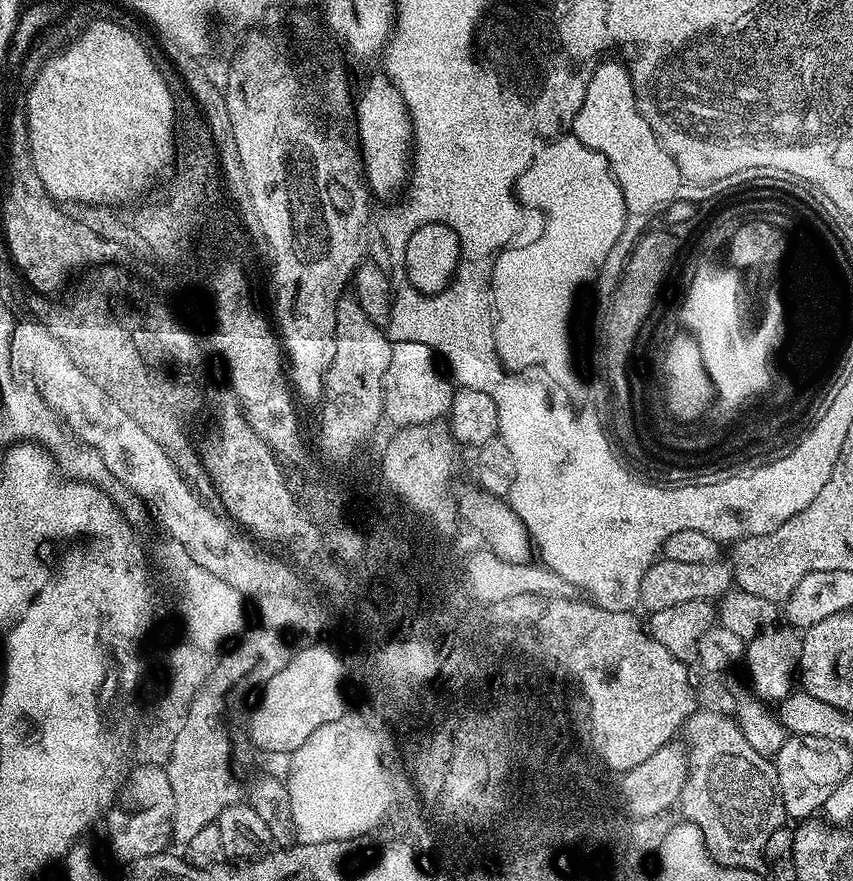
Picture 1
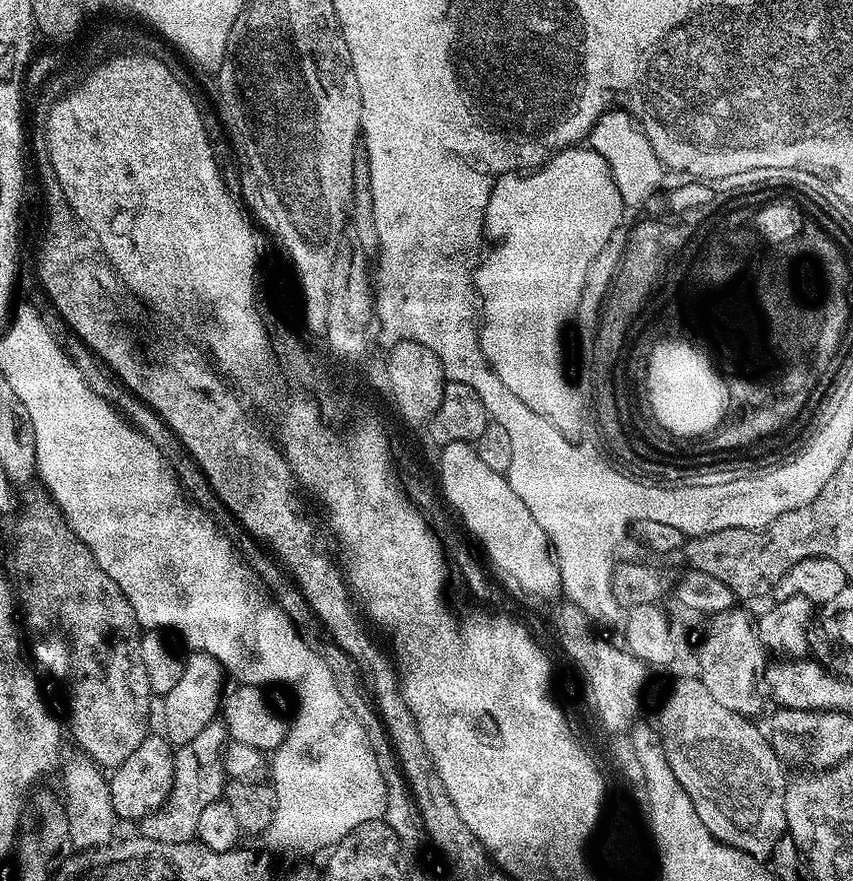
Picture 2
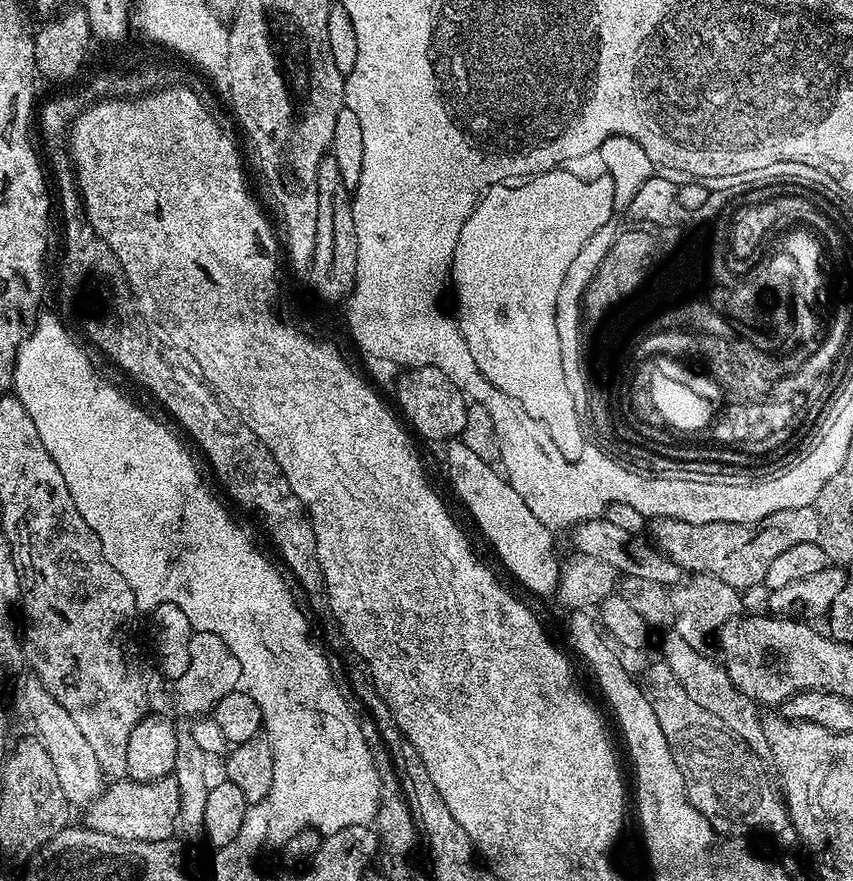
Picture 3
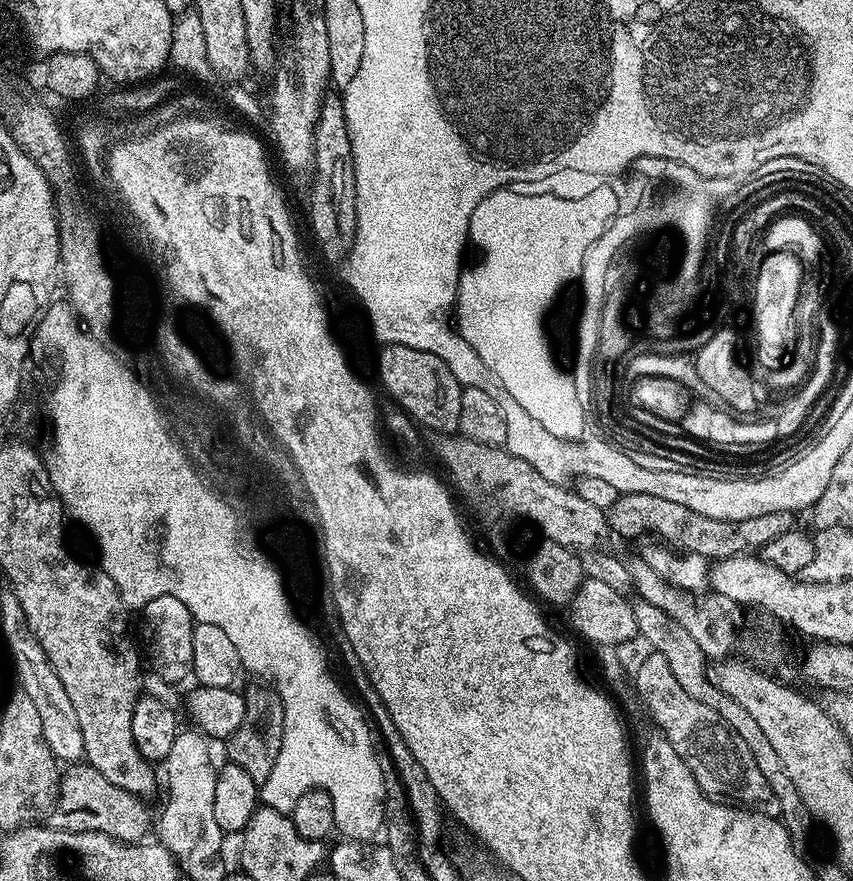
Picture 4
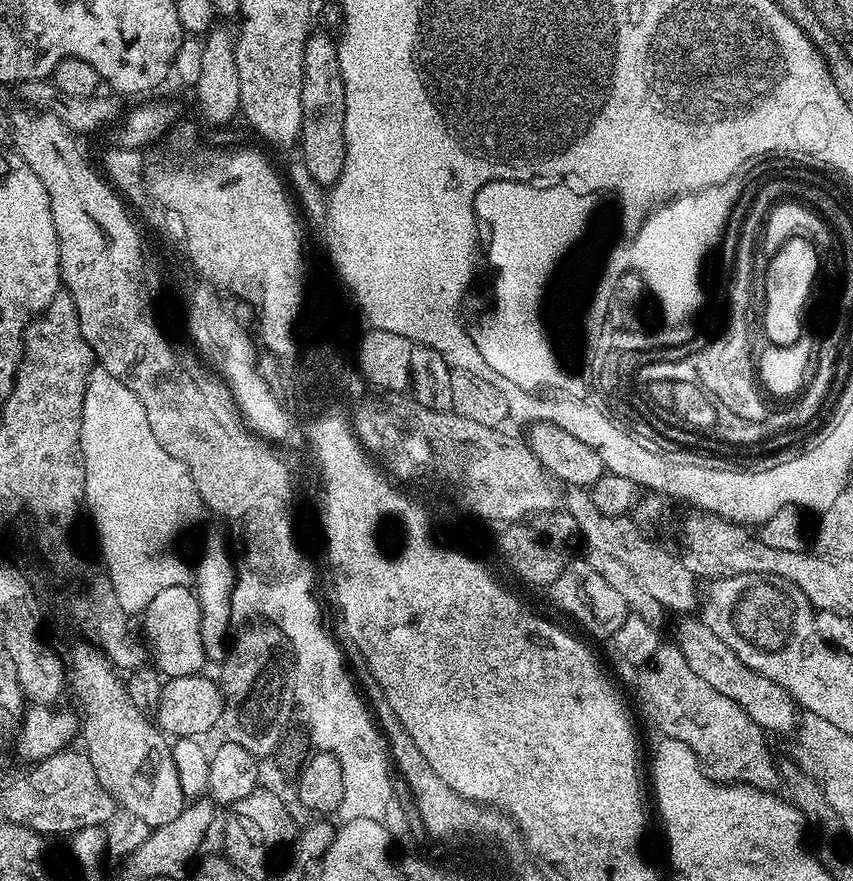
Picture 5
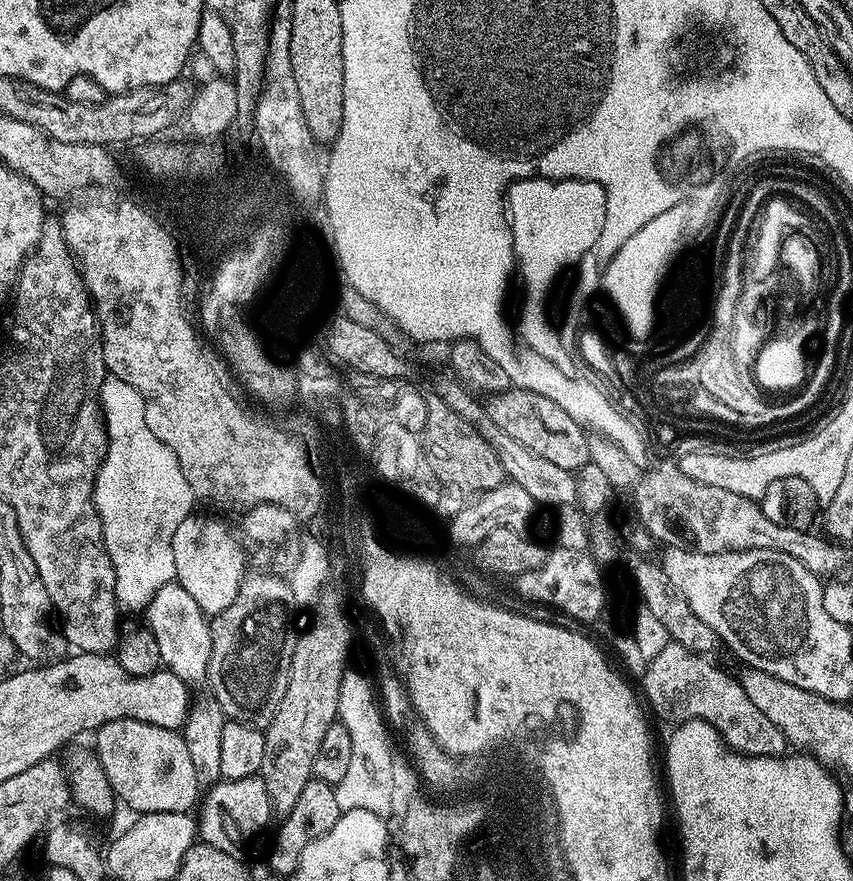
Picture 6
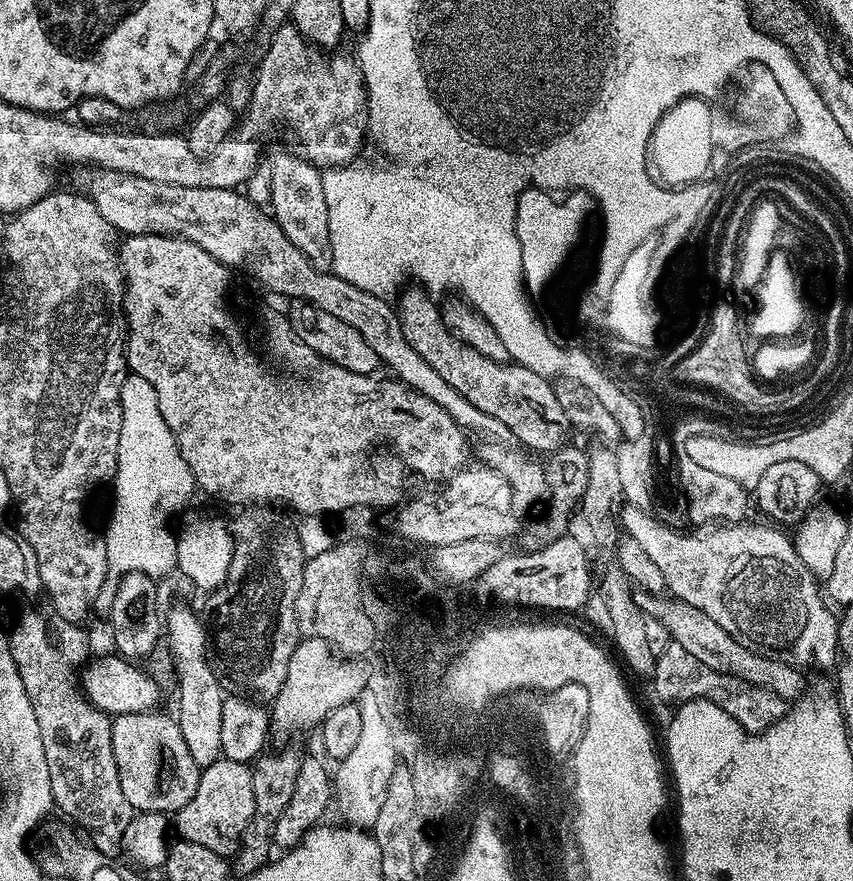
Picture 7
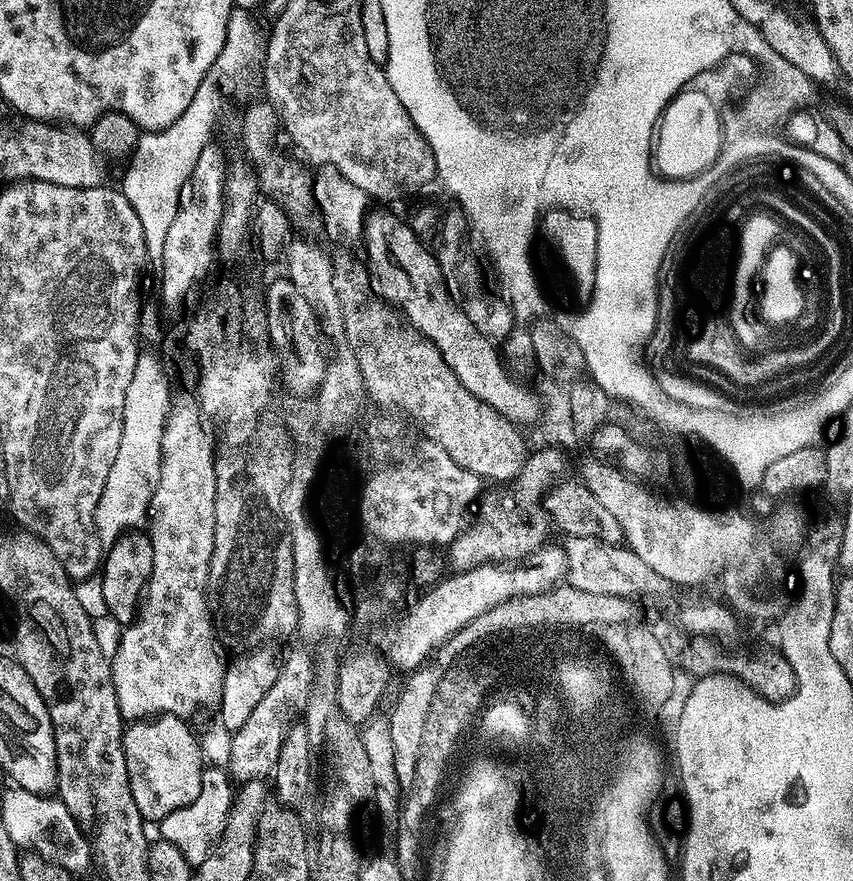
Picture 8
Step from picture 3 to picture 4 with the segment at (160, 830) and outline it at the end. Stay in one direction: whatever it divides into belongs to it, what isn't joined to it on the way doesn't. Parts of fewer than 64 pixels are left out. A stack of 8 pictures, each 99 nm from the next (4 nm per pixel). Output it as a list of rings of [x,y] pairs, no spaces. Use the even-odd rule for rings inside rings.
[[[86,762],[77,763],[63,773],[60,781],[60,797],[50,817],[51,827],[60,828],[64,832],[101,832],[126,844],[134,844],[145,839],[148,827],[153,827],[154,812],[147,808],[141,797],[130,794],[114,782],[102,778],[98,770],[94,770]]]

